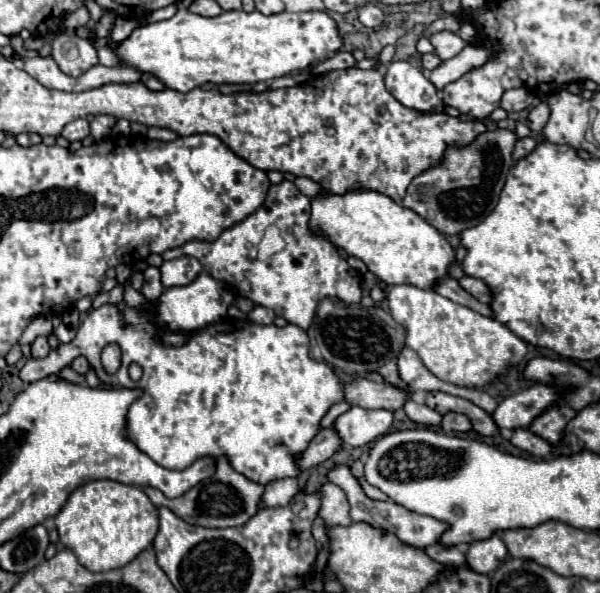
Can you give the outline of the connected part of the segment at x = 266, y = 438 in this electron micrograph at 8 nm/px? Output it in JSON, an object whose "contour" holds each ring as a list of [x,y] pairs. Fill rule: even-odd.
{"contour":[[[105,304],[97,310],[91,310],[85,322],[79,326],[77,336],[69,344],[61,344],[57,350],[43,360],[29,358],[21,368],[21,380],[31,384],[39,378],[57,374],[63,366],[69,366],[73,358],[85,354],[89,364],[95,368],[101,382],[109,386],[125,386],[125,388],[141,388],[143,396],[135,400],[127,414],[127,434],[143,450],[151,460],[169,470],[183,470],[191,466],[201,456],[229,456],[231,466],[247,476],[253,482],[267,484],[279,478],[293,476],[297,478],[299,470],[295,464],[295,454],[307,448],[307,442],[319,432],[319,420],[323,414],[335,404],[339,398],[339,378],[325,362],[315,362],[309,358],[309,336],[303,328],[287,324],[285,328],[277,326],[255,326],[253,322],[239,322],[231,318],[223,318],[217,324],[207,326],[191,334],[191,340],[185,346],[171,348],[157,344],[157,328],[151,322],[153,306],[149,304],[145,312],[135,308],[125,308],[125,328],[123,318],[117,308]],[[117,342],[121,348],[121,366],[115,374],[107,374],[101,366],[101,350],[109,344]],[[137,362],[143,370],[139,382],[129,378],[129,364]]]}

